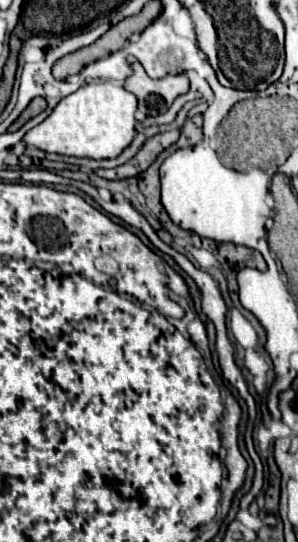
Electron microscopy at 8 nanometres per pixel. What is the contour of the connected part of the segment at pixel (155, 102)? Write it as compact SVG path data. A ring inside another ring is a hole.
M133 62L133 76L125 80L125 90L133 92L139 100L137 118L143 120L147 116L157 116L167 112L173 100L189 90L189 78L185 74L165 76L165 78L149 78L139 62Z

